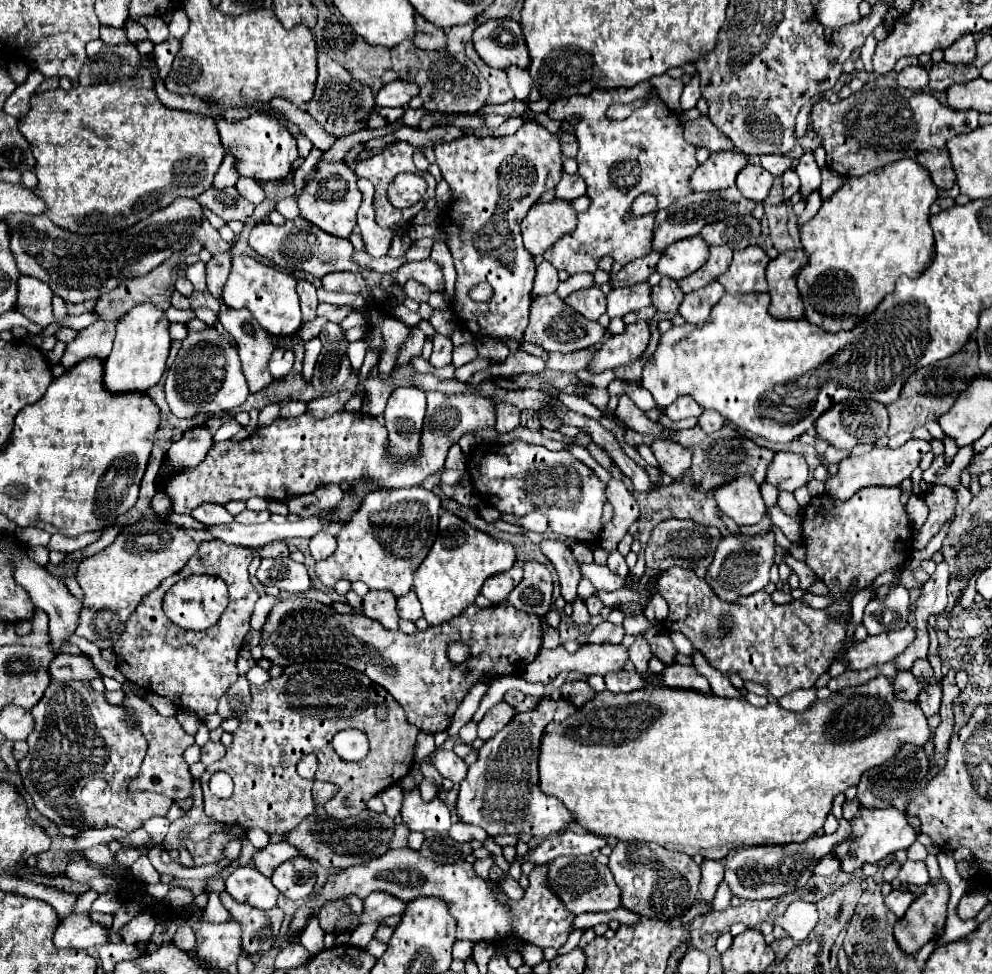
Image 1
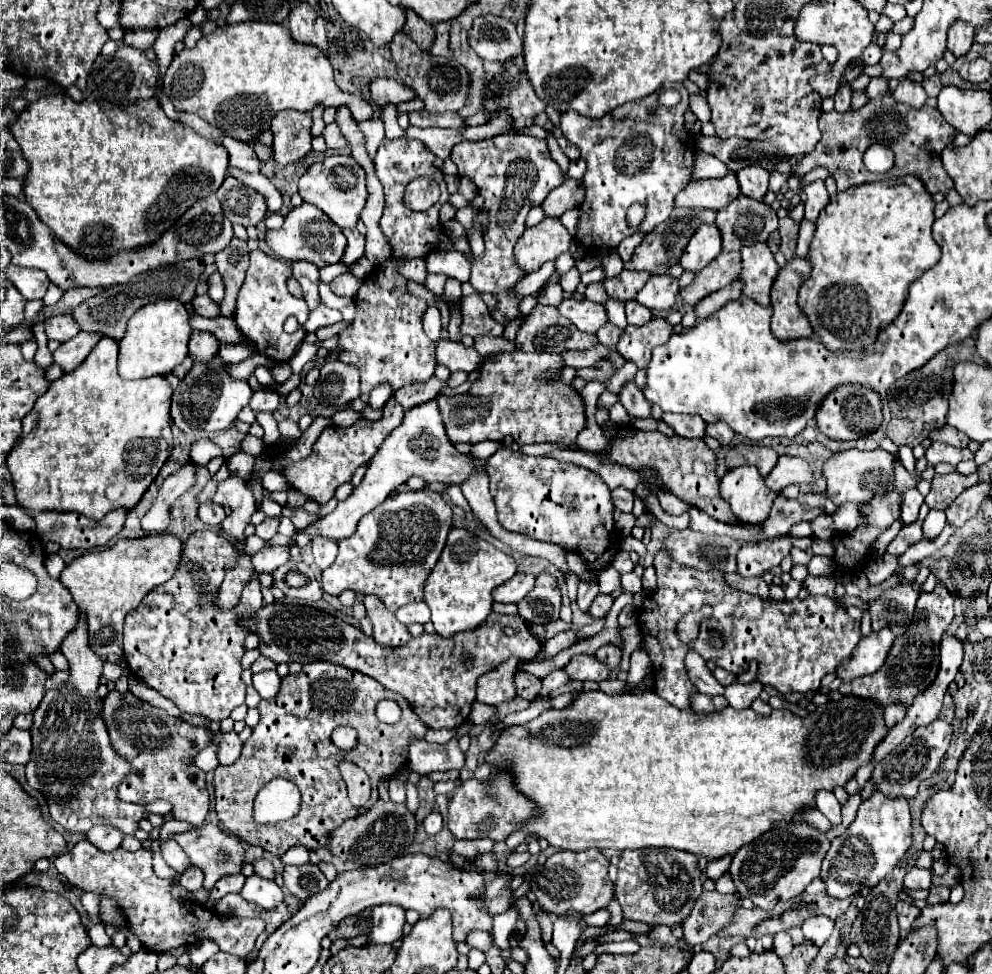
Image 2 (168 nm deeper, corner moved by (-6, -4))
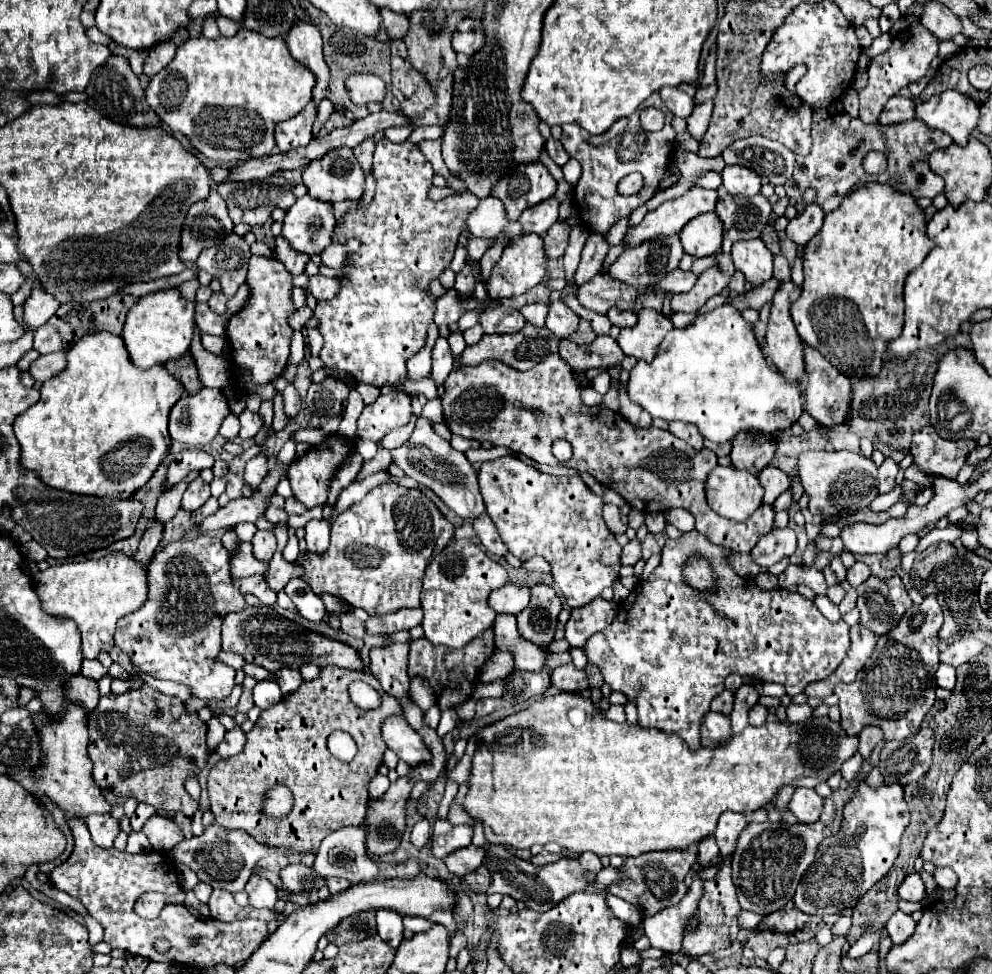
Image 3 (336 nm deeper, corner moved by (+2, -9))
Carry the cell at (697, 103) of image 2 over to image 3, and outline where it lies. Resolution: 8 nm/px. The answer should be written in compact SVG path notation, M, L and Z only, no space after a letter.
M662 88L660 94L662 94L666 106L670 108L670 112L672 112L674 116L688 118L688 116L692 114L692 110L694 110L694 100L692 100L688 94L684 94L682 90L678 90L678 88Z

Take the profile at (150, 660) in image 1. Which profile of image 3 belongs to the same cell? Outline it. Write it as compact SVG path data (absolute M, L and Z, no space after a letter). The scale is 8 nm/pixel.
M200 534L194 540L176 540L154 554L150 566L150 592L148 600L126 618L118 620L116 646L130 656L134 670L140 670L156 680L172 680L186 684L194 698L202 700L224 700L234 688L236 670L224 662L216 662L220 654L220 624L228 612L244 610L244 596L230 586L230 554L222 546L218 536Z

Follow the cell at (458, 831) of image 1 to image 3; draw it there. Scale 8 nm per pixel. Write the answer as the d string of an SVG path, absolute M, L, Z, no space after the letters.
M474 844L466 846L466 850L456 850L454 854L448 854L444 858L448 870L456 876L466 876L466 874L474 872L482 860L484 860L484 850Z

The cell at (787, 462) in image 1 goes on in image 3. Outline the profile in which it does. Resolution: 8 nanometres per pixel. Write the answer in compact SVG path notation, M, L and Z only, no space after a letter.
M766 466L766 470L762 470L758 474L758 480L760 480L760 484L762 484L764 492L766 492L764 494L764 502L766 504L774 504L774 500L784 490L790 488L790 476L784 470L776 468L776 466Z

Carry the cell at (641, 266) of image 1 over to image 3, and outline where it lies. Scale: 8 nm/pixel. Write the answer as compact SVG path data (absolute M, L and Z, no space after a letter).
M596 274L584 286L580 286L578 302L594 312L606 314L612 306L620 310L632 310L638 290L614 280L610 274Z

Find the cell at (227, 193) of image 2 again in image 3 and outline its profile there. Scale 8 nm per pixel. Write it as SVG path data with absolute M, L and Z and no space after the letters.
M272 174L270 178L264 180L254 180L254 182L222 182L216 186L216 192L226 200L228 204L228 214L232 218L234 224L248 224L248 226L256 226L256 224L264 224L274 208L282 208L288 210L294 204L294 196L292 196L292 186L280 176L280 174Z

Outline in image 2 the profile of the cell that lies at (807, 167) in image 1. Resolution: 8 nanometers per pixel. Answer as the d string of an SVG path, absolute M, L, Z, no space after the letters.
M814 181L814 183L810 183L810 185L806 187L806 195L808 195L808 199L806 199L804 219L814 223L814 221L818 219L820 211L822 211L822 209L828 205L828 201L830 201L830 197L828 197L828 193L826 193L826 187L824 187L824 181Z

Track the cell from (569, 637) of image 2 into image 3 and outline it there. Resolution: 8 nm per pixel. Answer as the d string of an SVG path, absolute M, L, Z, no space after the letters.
M596 598L594 602L590 602L590 606L572 610L570 620L564 626L564 638L568 640L570 646L584 646L592 634L606 630L614 622L616 614L618 614L616 602Z

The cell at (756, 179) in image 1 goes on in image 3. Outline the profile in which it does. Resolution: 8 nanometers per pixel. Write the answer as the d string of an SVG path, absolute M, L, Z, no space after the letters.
M726 166L722 170L722 180L726 192L732 196L740 194L744 198L750 198L760 192L760 176L744 166Z

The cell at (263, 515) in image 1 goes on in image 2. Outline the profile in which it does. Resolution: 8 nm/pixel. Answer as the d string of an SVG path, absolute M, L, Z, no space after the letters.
M266 517L264 523L256 525L256 535L264 541L270 541L278 533L278 519L276 517Z

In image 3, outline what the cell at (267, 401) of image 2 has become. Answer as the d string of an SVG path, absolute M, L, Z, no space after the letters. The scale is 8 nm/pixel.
M242 412L240 414L240 438L252 438L262 428L262 418L258 412Z

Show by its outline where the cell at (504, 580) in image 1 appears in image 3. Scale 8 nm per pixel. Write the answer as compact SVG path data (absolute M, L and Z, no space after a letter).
M508 582L502 588L496 588L488 598L488 606L498 614L502 612L518 614L520 610L526 608L528 602L530 602L530 588L522 584L512 584L512 582Z

